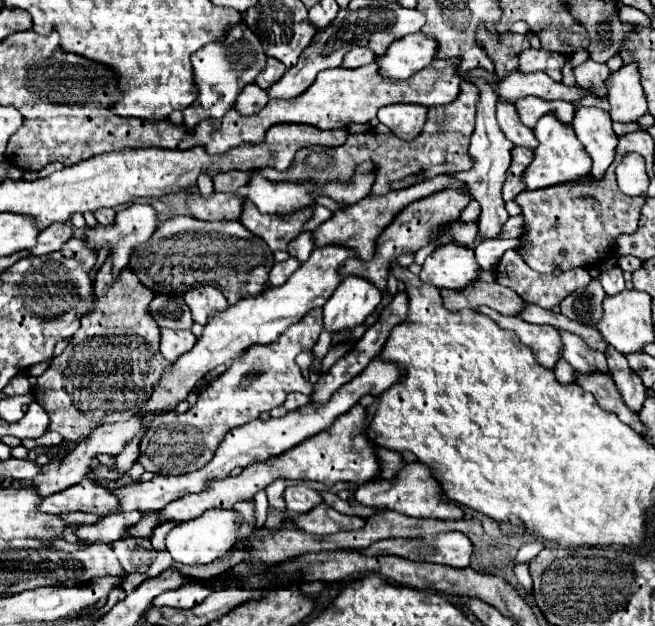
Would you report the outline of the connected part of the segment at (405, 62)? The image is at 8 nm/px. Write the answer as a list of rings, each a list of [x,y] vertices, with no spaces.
[[[423,32],[409,34],[391,44],[385,56],[377,58],[379,72],[387,78],[411,78],[435,60],[437,46],[433,36]]]

